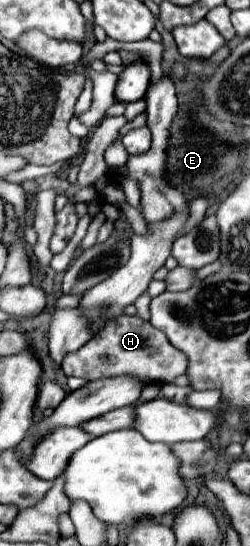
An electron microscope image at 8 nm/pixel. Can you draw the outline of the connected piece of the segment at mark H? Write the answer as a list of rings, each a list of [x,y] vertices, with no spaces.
[[[119,316],[111,320],[103,332],[83,344],[77,352],[65,356],[61,364],[65,376],[77,376],[85,380],[99,380],[101,376],[135,376],[145,382],[173,382],[187,370],[187,356],[175,350],[167,336],[141,320],[139,316]]]

